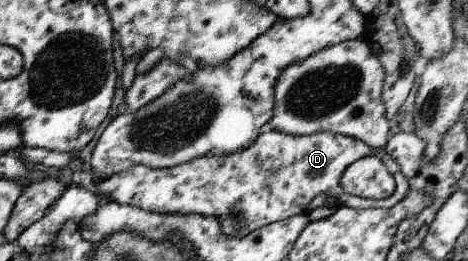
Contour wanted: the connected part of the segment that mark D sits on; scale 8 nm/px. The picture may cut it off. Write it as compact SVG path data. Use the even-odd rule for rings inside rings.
M269 129L261 133L245 148L222 156L201 156L185 163L168 168L148 168L137 164L122 172L109 174L96 183L101 197L108 197L111 202L127 204L156 214L201 214L216 218L220 230L229 237L242 238L253 230L283 221L291 216L306 215L311 209L325 205L336 209L339 205L347 207L387 208L399 203L409 190L408 181L401 175L398 165L382 149L370 148L362 141L349 136L334 134L330 131L317 132L306 136L294 136ZM365 156L375 156L393 176L394 190L389 197L382 200L349 197L342 191L339 178L343 170L355 160Z

